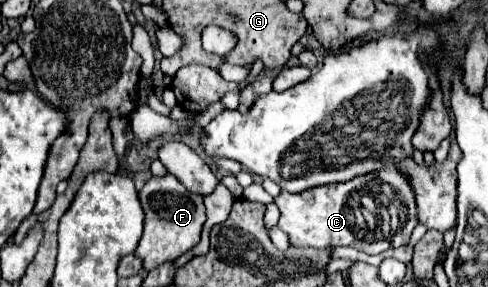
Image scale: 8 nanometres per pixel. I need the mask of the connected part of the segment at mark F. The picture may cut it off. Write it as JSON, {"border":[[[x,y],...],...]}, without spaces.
{"border":[[[167,173],[165,177],[151,177],[139,191],[139,201],[145,211],[145,229],[135,255],[143,261],[145,271],[177,259],[199,243],[203,223],[207,219],[203,197],[185,191],[185,187],[177,179],[173,179],[173,175]]]}

